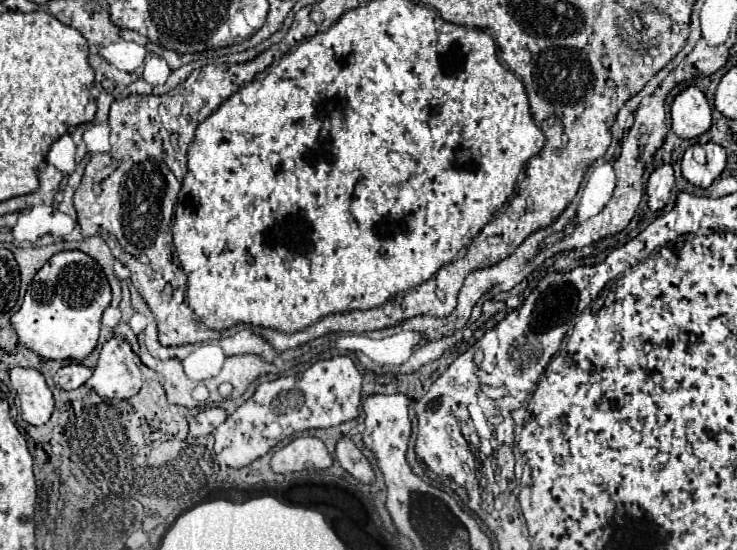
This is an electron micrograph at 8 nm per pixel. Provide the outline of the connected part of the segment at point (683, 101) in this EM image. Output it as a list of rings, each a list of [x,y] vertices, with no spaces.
[[[690,85],[684,89],[680,95],[676,95],[672,103],[672,131],[680,139],[696,139],[702,133],[710,129],[712,117],[710,117],[710,105],[704,97],[704,93],[696,87]]]

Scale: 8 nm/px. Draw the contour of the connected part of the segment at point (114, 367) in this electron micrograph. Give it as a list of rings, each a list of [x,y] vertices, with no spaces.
[[[112,337],[104,343],[98,365],[86,381],[86,387],[108,399],[130,399],[140,391],[142,377],[128,341]]]

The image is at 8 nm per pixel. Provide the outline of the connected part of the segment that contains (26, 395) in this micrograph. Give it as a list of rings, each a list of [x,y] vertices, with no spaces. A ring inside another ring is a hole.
[[[14,367],[10,371],[10,383],[18,395],[22,419],[30,425],[44,425],[54,411],[54,397],[44,375],[36,369]]]

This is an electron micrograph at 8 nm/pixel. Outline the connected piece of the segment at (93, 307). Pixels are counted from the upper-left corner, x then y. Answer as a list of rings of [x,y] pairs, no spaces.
[[[82,251],[56,253],[32,279],[20,309],[10,317],[20,345],[44,359],[82,361],[98,343],[102,311],[110,305],[110,285],[100,265]]]

